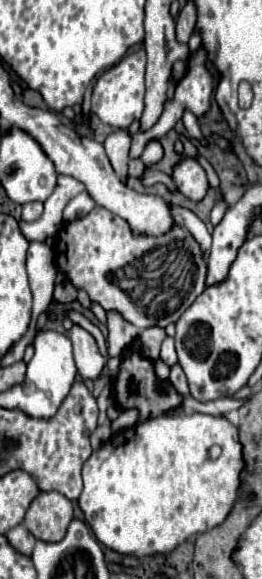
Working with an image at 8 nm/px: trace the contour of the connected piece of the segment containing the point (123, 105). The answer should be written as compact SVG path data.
M139 49L123 57L117 65L103 71L95 81L91 95L91 111L107 125L125 129L137 121L143 113L143 95L145 95L145 51Z

